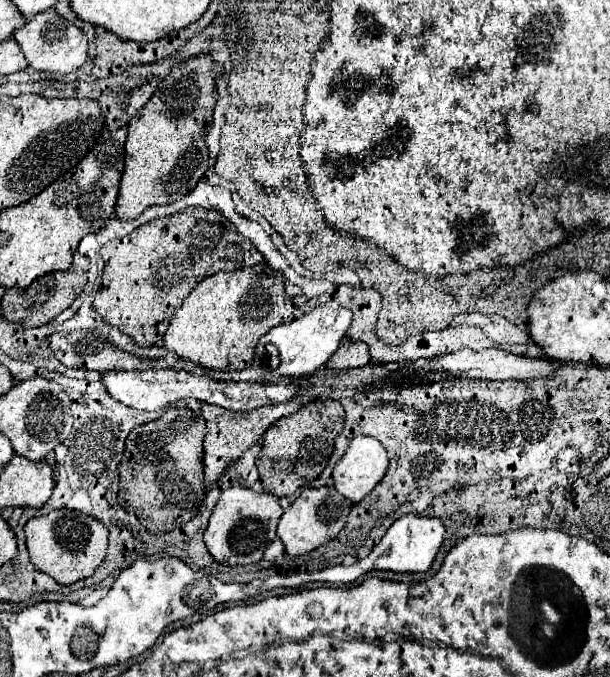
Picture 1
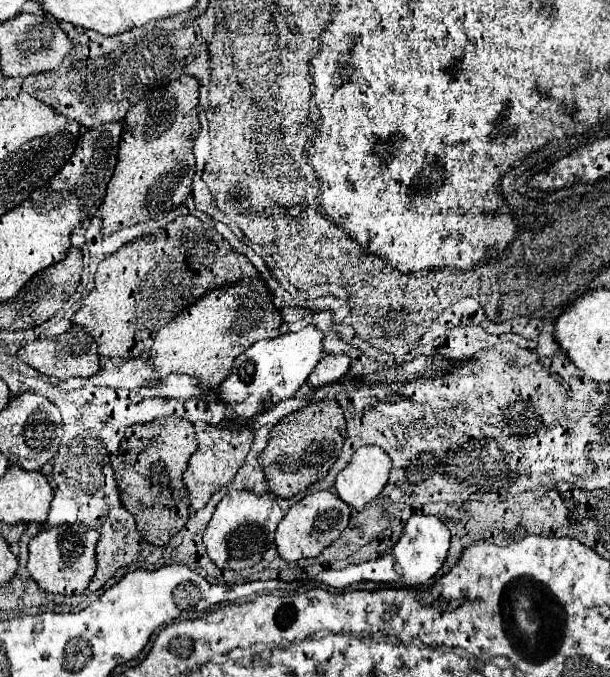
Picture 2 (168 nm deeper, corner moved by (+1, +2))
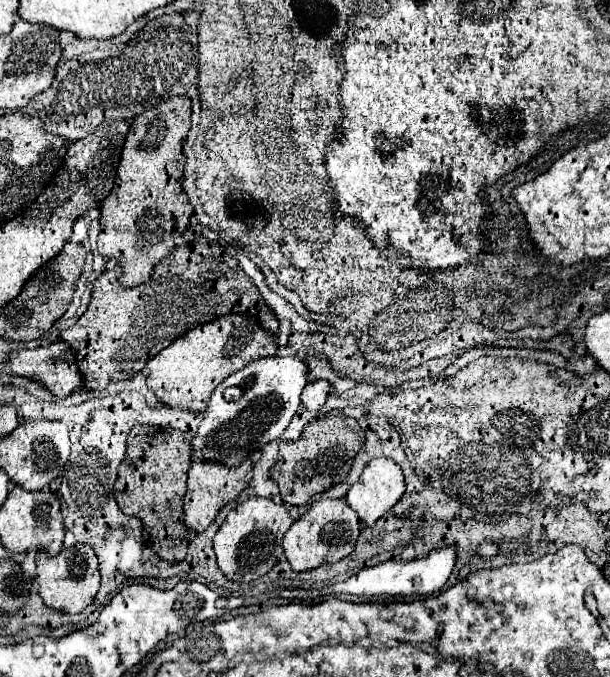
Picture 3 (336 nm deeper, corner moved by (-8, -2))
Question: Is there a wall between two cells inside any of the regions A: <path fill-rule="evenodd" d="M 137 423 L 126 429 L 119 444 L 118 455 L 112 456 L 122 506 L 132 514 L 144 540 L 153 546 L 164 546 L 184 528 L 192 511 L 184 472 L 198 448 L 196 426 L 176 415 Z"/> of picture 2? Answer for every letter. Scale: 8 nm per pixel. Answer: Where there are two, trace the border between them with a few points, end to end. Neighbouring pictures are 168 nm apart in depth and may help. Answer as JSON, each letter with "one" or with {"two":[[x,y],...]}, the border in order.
{"A":"one"}

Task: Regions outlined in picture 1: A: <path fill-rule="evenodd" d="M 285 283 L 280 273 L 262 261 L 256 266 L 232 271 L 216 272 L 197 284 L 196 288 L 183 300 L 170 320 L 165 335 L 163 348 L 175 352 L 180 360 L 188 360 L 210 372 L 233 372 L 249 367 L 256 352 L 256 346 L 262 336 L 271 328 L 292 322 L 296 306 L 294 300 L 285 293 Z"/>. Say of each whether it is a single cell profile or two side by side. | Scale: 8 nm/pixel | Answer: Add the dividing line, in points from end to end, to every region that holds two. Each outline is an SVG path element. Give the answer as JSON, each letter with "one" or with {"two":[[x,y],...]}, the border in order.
{"A":"one"}

